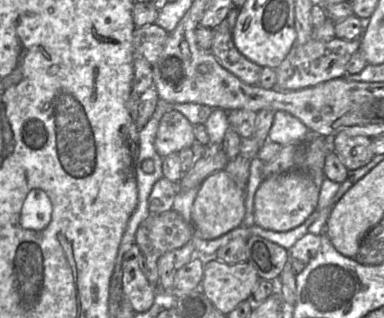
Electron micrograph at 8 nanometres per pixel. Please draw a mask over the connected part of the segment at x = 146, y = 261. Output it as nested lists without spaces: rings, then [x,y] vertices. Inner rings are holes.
[[[173,209],[159,214],[150,213],[139,224],[135,244],[141,251],[141,270],[158,292],[158,260],[167,252],[185,246],[193,235],[193,224],[186,222],[183,216]]]

